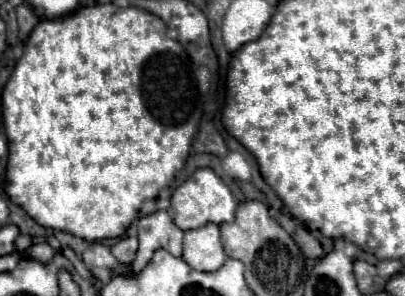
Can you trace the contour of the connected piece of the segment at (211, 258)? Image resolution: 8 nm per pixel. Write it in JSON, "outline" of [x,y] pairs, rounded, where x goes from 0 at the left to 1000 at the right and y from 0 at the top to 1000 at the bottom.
{"outline":[[[516,753],[506,767],[457,780],[452,794],[452,882],[481,916],[536,916],[560,861],[546,828],[541,767]]]}

